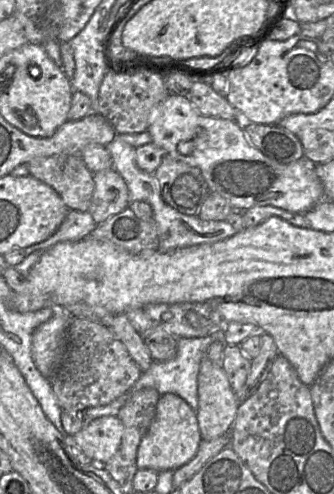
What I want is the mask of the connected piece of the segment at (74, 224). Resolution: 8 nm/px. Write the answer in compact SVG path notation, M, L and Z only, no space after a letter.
M69 210L59 228L48 239L24 248L26 256L45 251L59 242L79 241L89 236L97 226L89 211Z

